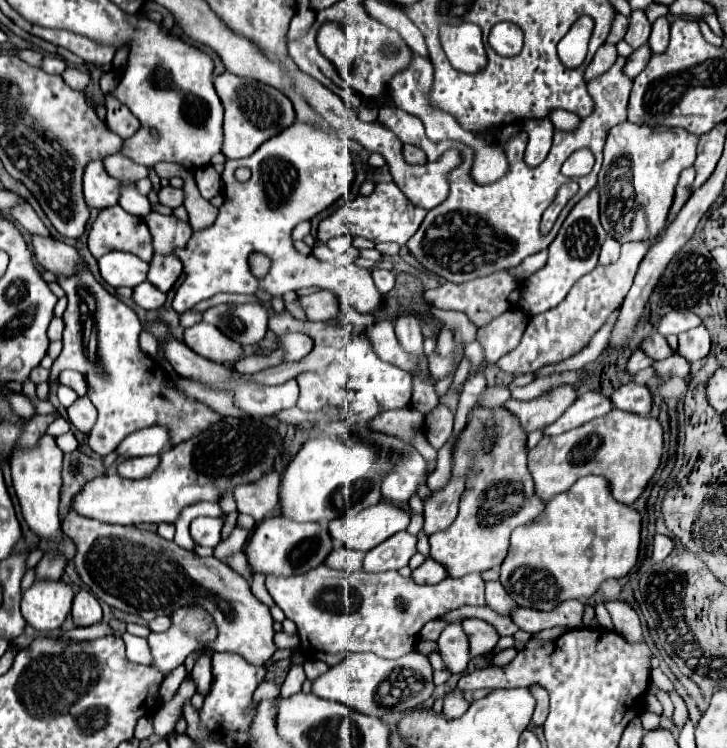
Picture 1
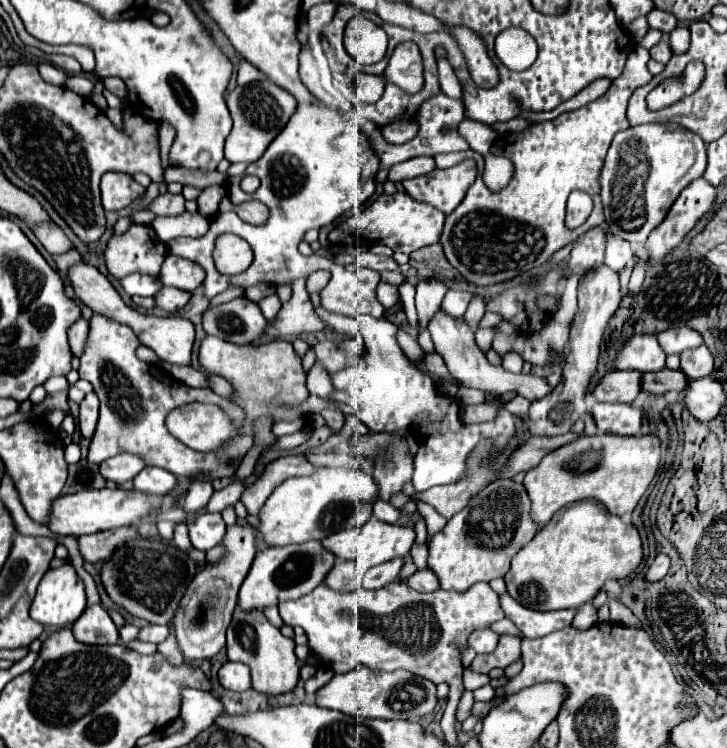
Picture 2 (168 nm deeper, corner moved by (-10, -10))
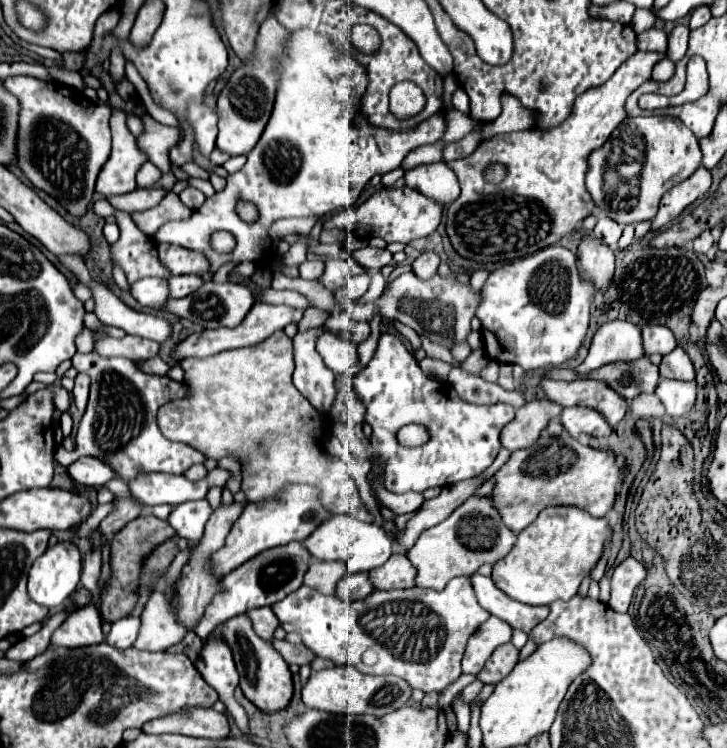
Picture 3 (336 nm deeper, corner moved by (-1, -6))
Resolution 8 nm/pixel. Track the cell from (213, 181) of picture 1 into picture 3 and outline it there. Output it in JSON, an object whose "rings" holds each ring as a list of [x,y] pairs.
{"rings":[[[186,187],[186,189],[180,193],[180,201],[182,201],[186,207],[190,207],[192,211],[200,209],[202,203],[204,203],[204,199],[206,199],[206,197],[204,197],[198,189],[194,189],[194,187]]]}

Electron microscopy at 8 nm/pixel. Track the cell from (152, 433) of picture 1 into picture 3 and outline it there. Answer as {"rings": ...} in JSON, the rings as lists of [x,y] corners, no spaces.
{"rings":[[[82,457],[68,467],[68,475],[82,485],[102,487],[116,477],[116,471],[96,457]]]}

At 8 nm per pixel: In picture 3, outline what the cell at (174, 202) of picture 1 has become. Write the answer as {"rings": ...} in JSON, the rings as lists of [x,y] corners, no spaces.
{"rings":[[[152,187],[152,189],[136,189],[132,193],[118,195],[118,197],[108,199],[108,201],[110,201],[110,205],[114,209],[136,213],[136,211],[146,211],[150,207],[156,207],[164,197],[166,197],[166,191],[164,189]]]}

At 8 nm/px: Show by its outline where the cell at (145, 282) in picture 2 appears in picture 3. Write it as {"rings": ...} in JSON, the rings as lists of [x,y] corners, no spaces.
{"rings":[[[144,277],[138,279],[132,285],[132,297],[144,305],[144,307],[152,307],[152,309],[162,309],[162,303],[168,299],[168,287],[166,287],[166,279],[160,277]]]}

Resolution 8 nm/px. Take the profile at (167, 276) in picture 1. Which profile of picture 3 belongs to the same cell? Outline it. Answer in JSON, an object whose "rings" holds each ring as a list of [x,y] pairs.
{"rings":[[[160,243],[158,255],[160,255],[160,263],[172,275],[202,275],[206,273],[208,267],[204,255],[198,255],[198,251],[186,251],[184,247]]]}

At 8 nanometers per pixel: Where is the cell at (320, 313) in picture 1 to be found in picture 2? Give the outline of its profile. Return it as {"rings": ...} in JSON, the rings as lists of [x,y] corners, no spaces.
{"rings":[[[303,277],[293,283],[291,299],[287,303],[283,303],[283,307],[279,309],[275,319],[271,319],[267,323],[267,331],[263,333],[263,337],[281,339],[287,335],[321,331],[323,327],[325,327],[325,323],[315,315],[309,295],[305,295],[305,277]]]}

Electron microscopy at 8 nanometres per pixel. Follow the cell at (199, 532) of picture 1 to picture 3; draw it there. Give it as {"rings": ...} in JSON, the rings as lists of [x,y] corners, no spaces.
{"rings":[[[206,499],[200,501],[186,501],[178,507],[168,517],[170,527],[176,531],[178,537],[184,537],[190,541],[190,545],[196,545],[202,539],[204,525],[212,515],[212,507]]]}

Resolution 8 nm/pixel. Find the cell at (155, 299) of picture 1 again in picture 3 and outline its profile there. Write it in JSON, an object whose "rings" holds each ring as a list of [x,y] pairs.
{"rings":[[[178,275],[178,277],[168,279],[170,297],[174,297],[174,299],[182,299],[182,297],[194,293],[200,285],[202,285],[202,277],[198,277],[198,275]]]}

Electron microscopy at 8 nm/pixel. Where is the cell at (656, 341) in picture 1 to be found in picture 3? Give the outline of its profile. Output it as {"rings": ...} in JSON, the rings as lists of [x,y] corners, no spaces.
{"rings":[[[608,321],[604,323],[590,345],[590,353],[584,359],[582,365],[578,365],[574,371],[578,375],[586,375],[602,365],[616,363],[616,361],[636,361],[642,359],[644,345],[642,345],[642,331],[630,321]]]}

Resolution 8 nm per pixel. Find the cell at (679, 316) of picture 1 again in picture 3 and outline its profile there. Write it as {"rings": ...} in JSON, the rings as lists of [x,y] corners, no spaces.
{"rings":[[[644,325],[642,327],[642,341],[644,341],[646,355],[652,355],[652,353],[666,355],[678,345],[674,333],[662,325]]]}

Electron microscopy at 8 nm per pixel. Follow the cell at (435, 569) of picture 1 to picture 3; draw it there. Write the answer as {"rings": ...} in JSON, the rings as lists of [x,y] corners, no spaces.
{"rings":[[[394,553],[382,567],[370,571],[374,589],[406,589],[416,585],[416,569],[404,553]]]}

